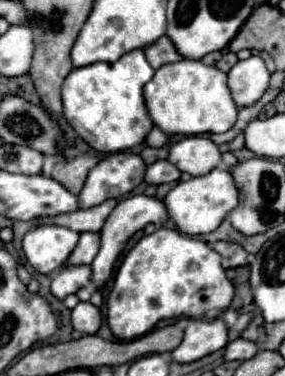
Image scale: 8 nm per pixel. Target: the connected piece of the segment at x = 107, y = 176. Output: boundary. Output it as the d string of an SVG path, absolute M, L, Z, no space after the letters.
M132 152L108 154L88 174L88 180L78 194L80 208L92 208L108 198L130 194L144 180L144 160Z

